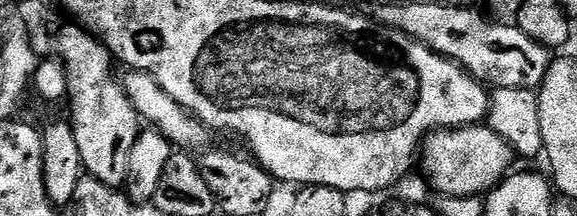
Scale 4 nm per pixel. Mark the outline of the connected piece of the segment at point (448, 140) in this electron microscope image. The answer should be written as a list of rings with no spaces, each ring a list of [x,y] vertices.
[[[488,124],[465,125],[462,129],[439,129],[423,142],[419,153],[419,169],[438,190],[447,197],[475,197],[488,194],[501,184],[514,168],[515,150]]]

